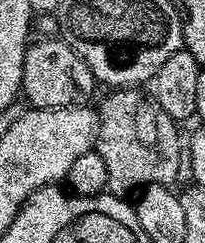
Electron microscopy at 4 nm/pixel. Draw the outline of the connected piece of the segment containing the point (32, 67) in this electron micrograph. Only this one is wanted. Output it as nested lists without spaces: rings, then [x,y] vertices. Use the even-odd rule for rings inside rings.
[[[61,38],[38,40],[27,47],[22,75],[22,91],[25,103],[32,108],[71,108],[77,104],[89,105],[90,95],[96,89],[92,70]]]

